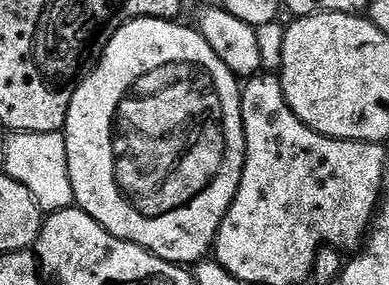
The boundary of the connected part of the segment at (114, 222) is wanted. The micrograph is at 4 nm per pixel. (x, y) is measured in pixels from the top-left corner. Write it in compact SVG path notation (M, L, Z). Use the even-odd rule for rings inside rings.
M137 18L117 27L117 31L105 44L105 51L77 86L69 105L63 133L67 144L67 168L71 176L73 200L80 209L87 211L107 232L125 242L134 242L164 262L196 264L208 255L205 254L208 250L210 253L214 249L219 228L239 192L245 167L245 125L241 115L243 86L237 75L229 71L227 64L215 56L211 44L207 44L200 29L193 27L192 30L189 26L180 26L181 24L177 20L165 22L161 18Z

